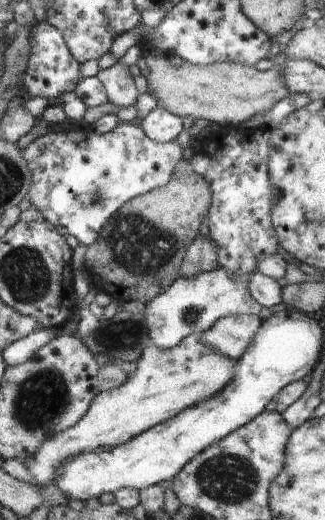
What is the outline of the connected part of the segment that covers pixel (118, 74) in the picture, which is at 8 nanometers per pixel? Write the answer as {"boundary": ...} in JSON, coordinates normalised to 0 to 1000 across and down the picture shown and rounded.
{"boundary":[[[409,87],[391,100],[335,133],[308,133],[295,148],[317,160],[332,192],[366,208],[409,204],[418,198],[422,167],[397,144],[397,129],[422,123],[440,94]]]}

